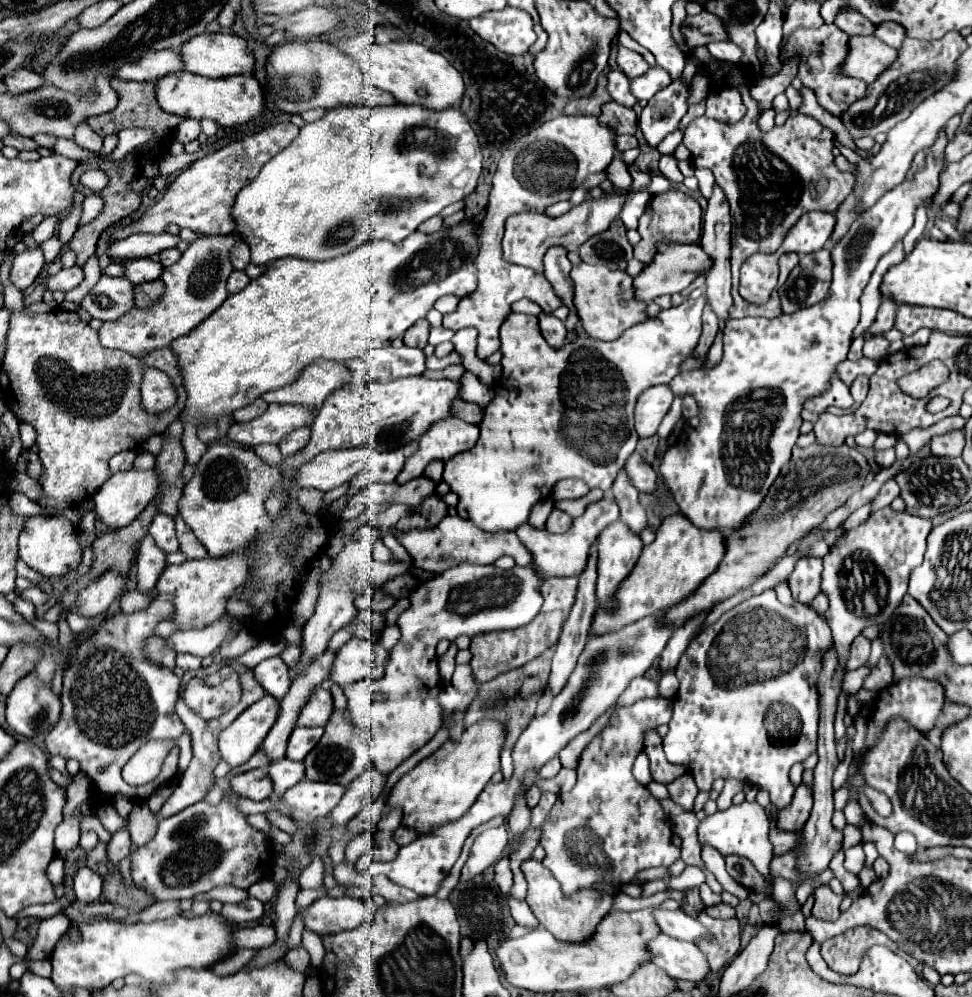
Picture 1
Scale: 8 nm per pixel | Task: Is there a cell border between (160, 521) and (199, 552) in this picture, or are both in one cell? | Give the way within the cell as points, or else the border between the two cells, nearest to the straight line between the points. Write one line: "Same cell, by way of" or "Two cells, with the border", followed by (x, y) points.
Two cells, with the border (175, 518), (175, 530), (179, 541), (179, 550)

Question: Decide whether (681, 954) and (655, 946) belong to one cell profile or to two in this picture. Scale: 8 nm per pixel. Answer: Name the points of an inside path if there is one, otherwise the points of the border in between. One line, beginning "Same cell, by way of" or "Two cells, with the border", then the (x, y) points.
Same cell, by way of (668, 950)

